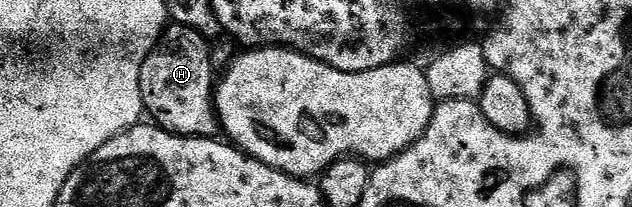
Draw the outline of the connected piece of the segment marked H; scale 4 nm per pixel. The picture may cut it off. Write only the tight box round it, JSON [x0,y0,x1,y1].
[138,22,221,138]

